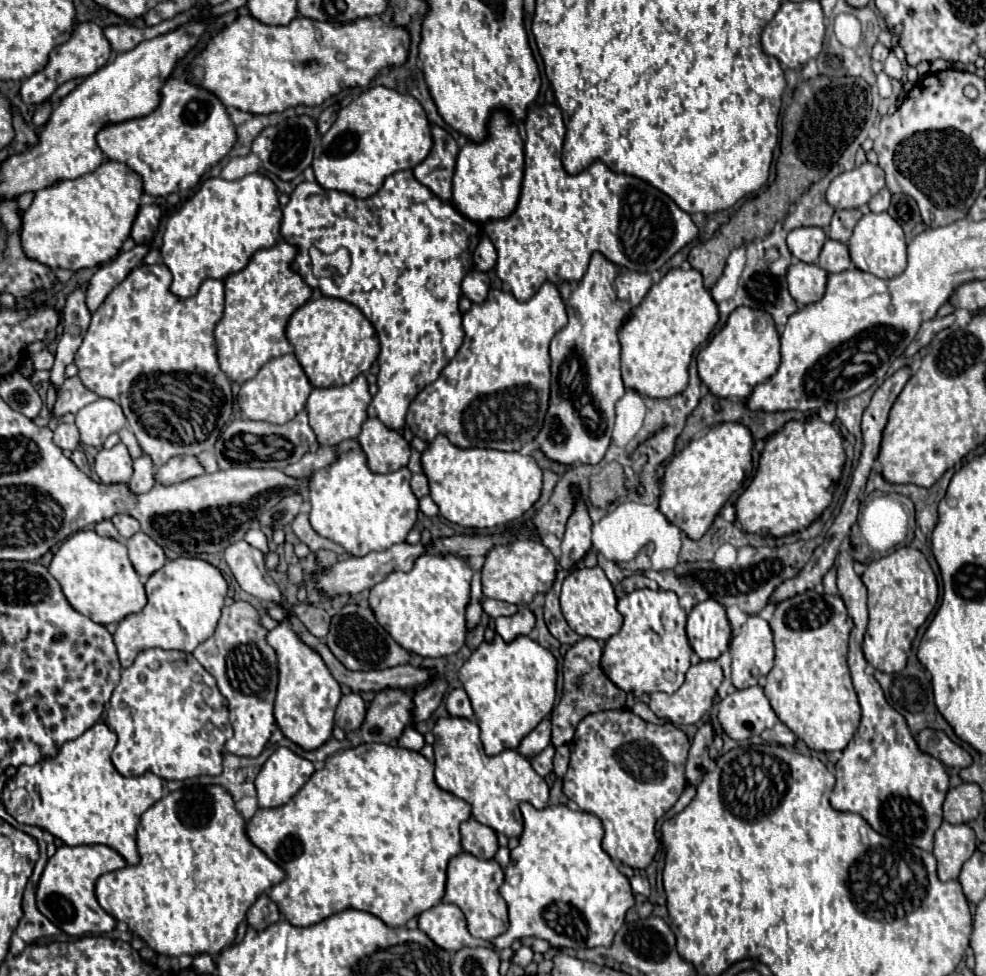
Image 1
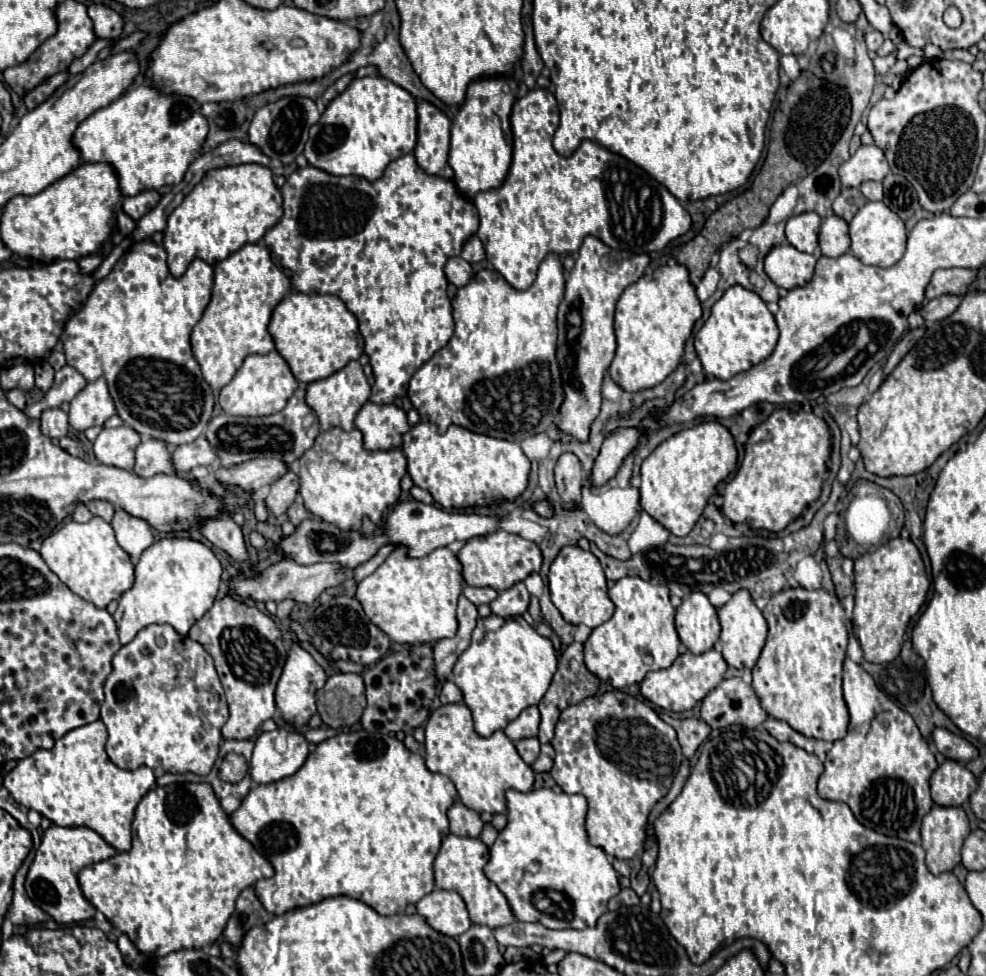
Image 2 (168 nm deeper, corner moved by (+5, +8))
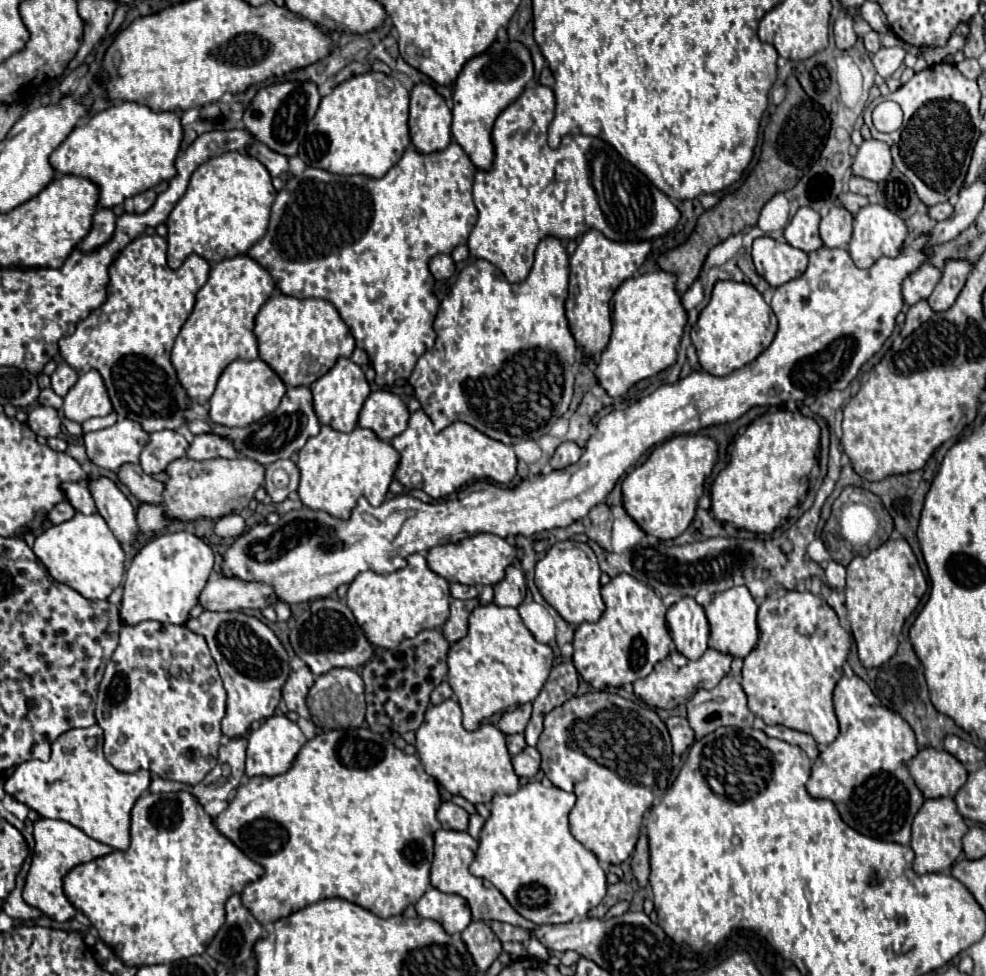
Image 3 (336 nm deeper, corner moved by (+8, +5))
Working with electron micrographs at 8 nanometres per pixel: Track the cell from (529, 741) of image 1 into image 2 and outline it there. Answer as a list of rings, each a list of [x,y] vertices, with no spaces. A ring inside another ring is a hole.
[[[531,705],[525,711],[521,711],[521,715],[517,719],[513,719],[513,723],[509,723],[505,727],[505,735],[511,741],[519,741],[519,739],[525,739],[525,737],[535,737],[537,731],[539,731],[539,721],[541,721],[541,715],[539,715],[537,705]]]

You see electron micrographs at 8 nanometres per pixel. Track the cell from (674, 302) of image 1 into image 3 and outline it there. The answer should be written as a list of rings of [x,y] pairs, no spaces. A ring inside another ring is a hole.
[[[656,270],[628,278],[612,298],[612,338],[596,366],[596,378],[610,396],[626,394],[636,382],[650,378],[676,362],[676,352],[688,322],[686,308],[676,292],[676,276]]]

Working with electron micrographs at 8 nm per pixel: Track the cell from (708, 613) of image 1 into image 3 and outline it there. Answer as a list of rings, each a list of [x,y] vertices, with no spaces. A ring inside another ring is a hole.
[[[680,598],[666,612],[666,622],[670,636],[686,658],[698,660],[710,640],[710,624],[706,620],[704,608],[694,598]]]

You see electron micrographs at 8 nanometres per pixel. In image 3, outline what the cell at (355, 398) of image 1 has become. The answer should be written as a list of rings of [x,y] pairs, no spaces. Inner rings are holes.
[[[340,358],[334,364],[334,368],[330,368],[322,378],[318,378],[310,386],[310,390],[314,396],[314,412],[320,420],[320,424],[326,424],[338,432],[350,432],[356,428],[358,412],[370,394],[370,386],[364,378],[364,372],[350,358]]]

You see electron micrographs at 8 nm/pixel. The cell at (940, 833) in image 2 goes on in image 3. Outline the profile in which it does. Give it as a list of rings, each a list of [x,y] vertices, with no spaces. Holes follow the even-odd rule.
[[[938,798],[938,800],[926,800],[920,812],[914,818],[912,824],[912,842],[910,848],[914,850],[914,870],[918,874],[930,874],[930,872],[944,872],[948,870],[958,856],[962,854],[962,836],[968,832],[968,826],[964,818],[960,816],[956,804],[952,798]]]

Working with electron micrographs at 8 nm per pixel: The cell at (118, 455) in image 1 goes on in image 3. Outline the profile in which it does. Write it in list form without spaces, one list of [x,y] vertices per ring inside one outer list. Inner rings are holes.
[[[122,420],[110,428],[84,434],[88,458],[110,472],[118,472],[124,464],[138,464],[138,454],[148,442],[148,434],[138,422]]]

